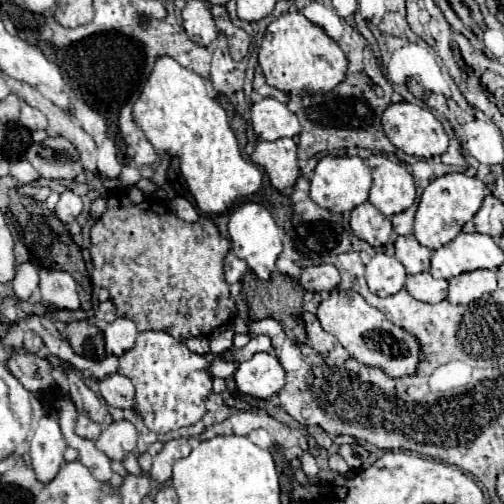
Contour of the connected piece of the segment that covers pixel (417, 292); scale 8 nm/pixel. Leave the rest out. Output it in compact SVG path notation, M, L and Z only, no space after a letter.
M422 271L418 275L408 275L406 291L418 301L438 303L438 301L446 299L448 283L446 283L446 279L434 279L428 271Z

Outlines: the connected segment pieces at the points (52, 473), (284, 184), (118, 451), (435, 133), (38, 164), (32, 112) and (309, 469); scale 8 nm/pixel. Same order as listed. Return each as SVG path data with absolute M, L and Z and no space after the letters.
M42 417L30 441L30 463L38 481L50 483L56 477L60 465L64 463L66 447L68 445L58 421L52 417Z
M276 139L272 143L260 141L250 155L252 161L270 177L270 183L280 193L286 189L292 189L296 179L300 177L298 169L298 157L296 157L296 143L292 139Z
M114 421L102 429L96 447L106 453L110 461L122 461L136 449L136 427L130 421Z
M406 101L392 103L386 107L382 115L382 125L384 125L384 133L388 135L388 139L408 155L430 159L434 155L442 155L448 147L448 135L444 133L442 123L426 107L418 107Z
M46 137L42 143L32 143L26 159L48 179L74 179L80 171L80 155L64 137Z
M22 101L20 105L20 123L26 125L30 131L36 129L46 129L46 117L42 111L38 111L36 107L30 107L28 103Z
M304 453L300 457L300 463L302 463L302 471L306 473L306 477L314 477L319 473L319 467L316 459L310 455L310 453Z

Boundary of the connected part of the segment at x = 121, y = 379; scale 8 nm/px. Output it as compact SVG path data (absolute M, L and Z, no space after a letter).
M110 375L104 381L100 381L100 393L104 401L118 409L134 409L134 385L124 375Z

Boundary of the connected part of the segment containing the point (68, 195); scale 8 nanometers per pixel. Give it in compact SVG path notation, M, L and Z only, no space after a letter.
M72 191L60 193L60 199L56 203L54 213L56 213L56 217L62 223L70 223L70 221L74 221L82 213L82 199L76 193L72 193Z

